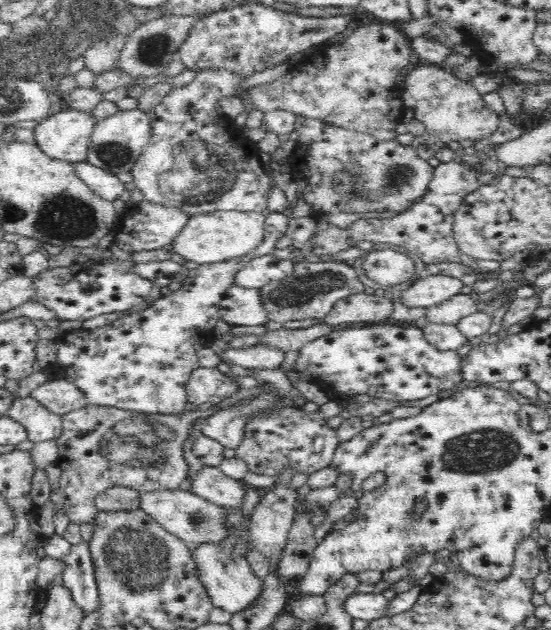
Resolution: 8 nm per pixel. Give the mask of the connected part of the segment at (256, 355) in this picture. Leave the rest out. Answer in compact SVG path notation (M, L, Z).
M252 345L248 347L226 347L219 358L228 365L238 365L246 369L256 369L259 374L265 370L280 368L284 354L269 345Z

